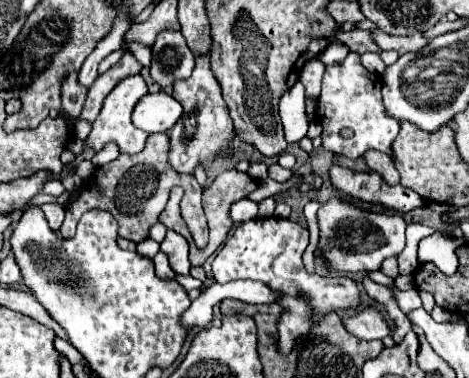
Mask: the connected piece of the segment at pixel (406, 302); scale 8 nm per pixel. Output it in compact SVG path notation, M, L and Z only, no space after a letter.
M396 289L394 295L396 295L396 303L398 303L398 307L402 309L404 315L408 315L410 311L422 307L422 301L420 301L420 295L418 295L416 289L414 291L400 291L400 289Z

